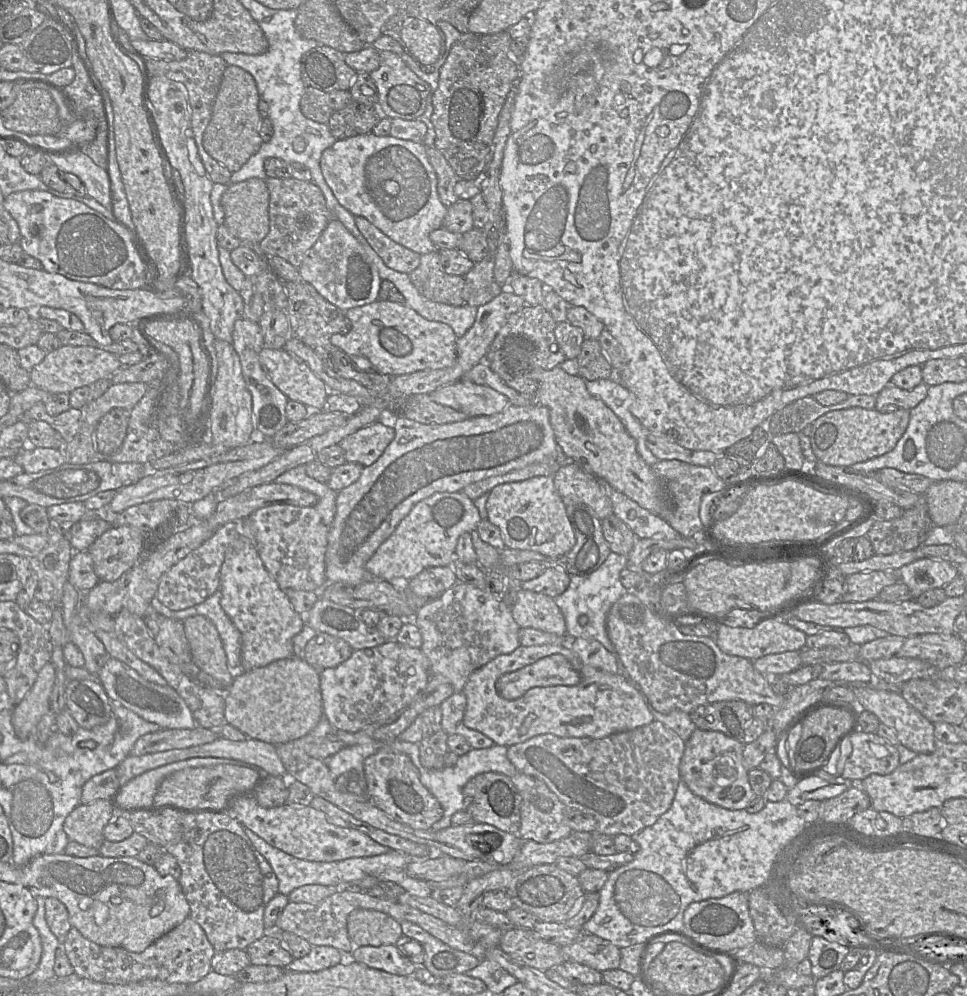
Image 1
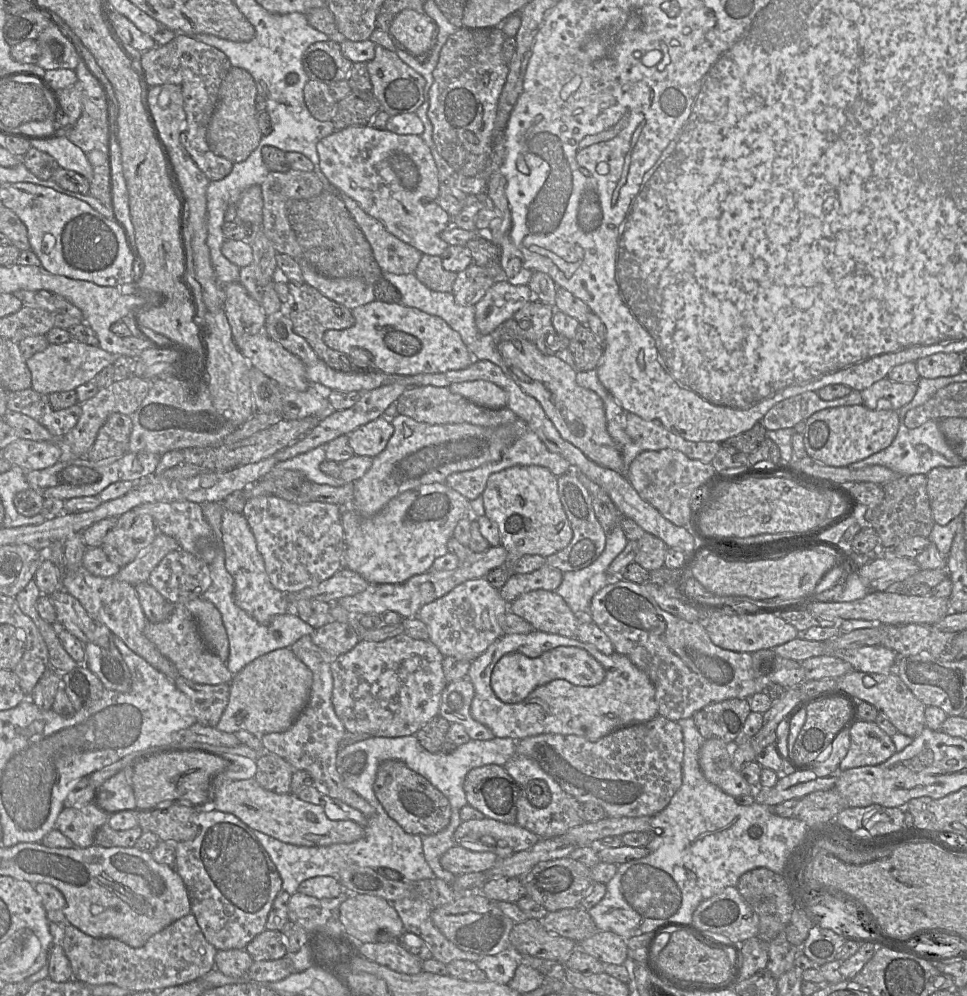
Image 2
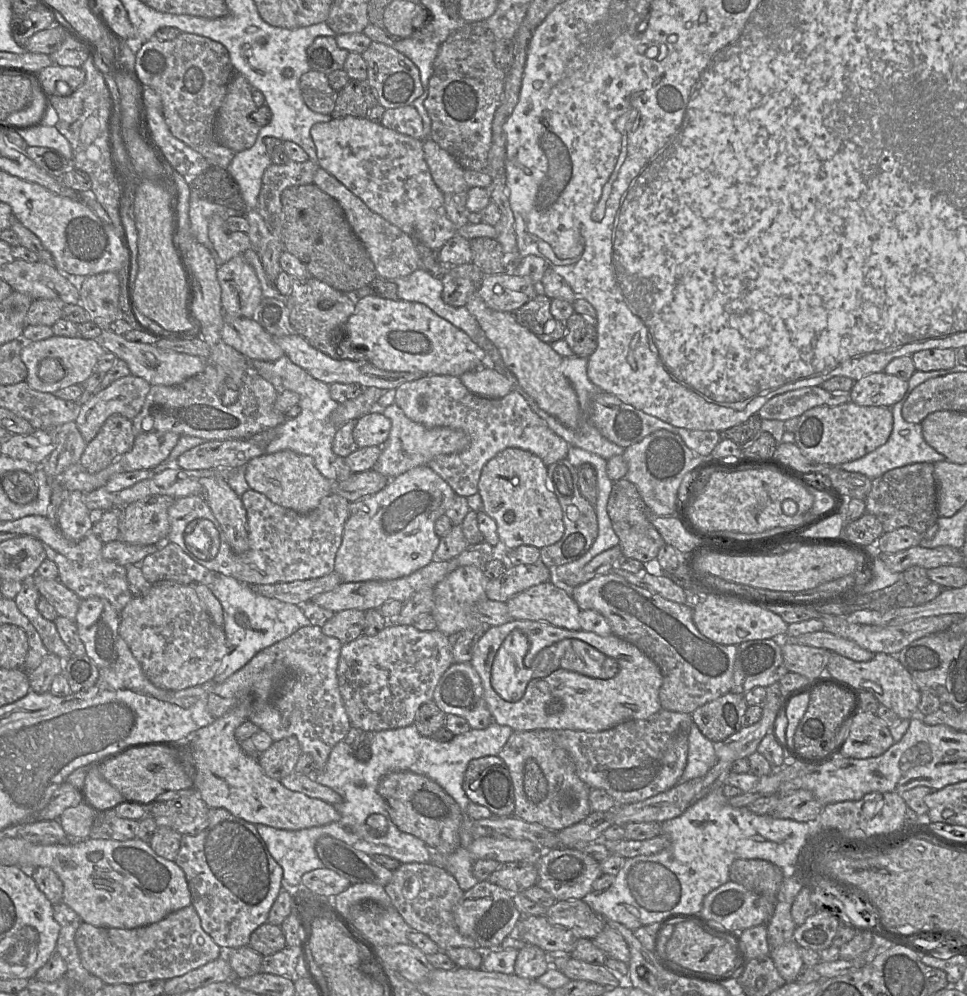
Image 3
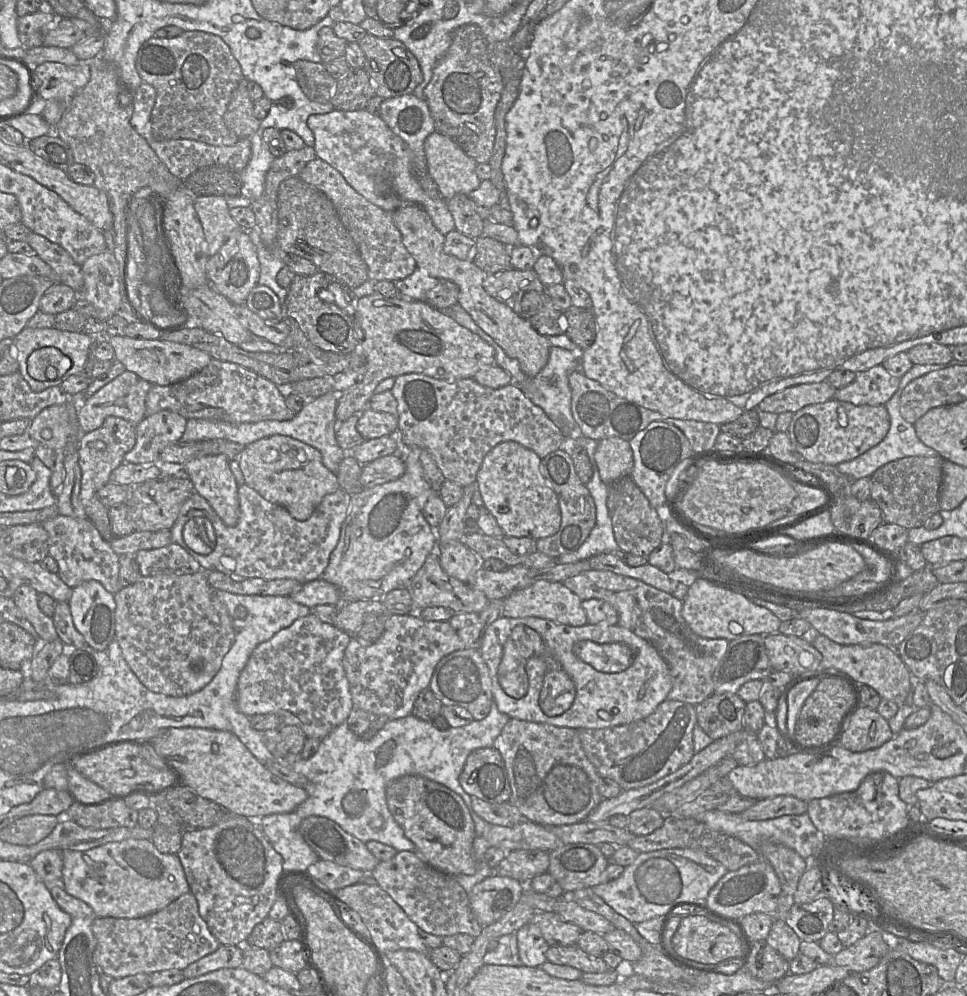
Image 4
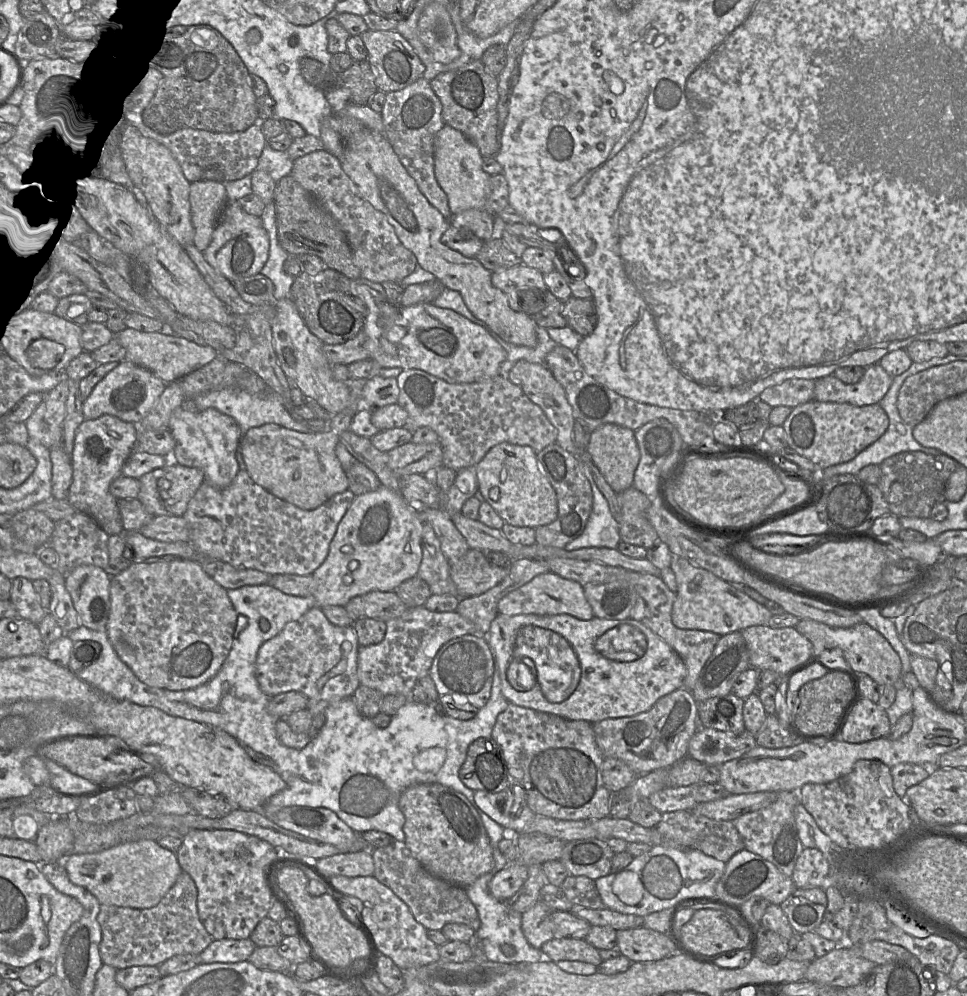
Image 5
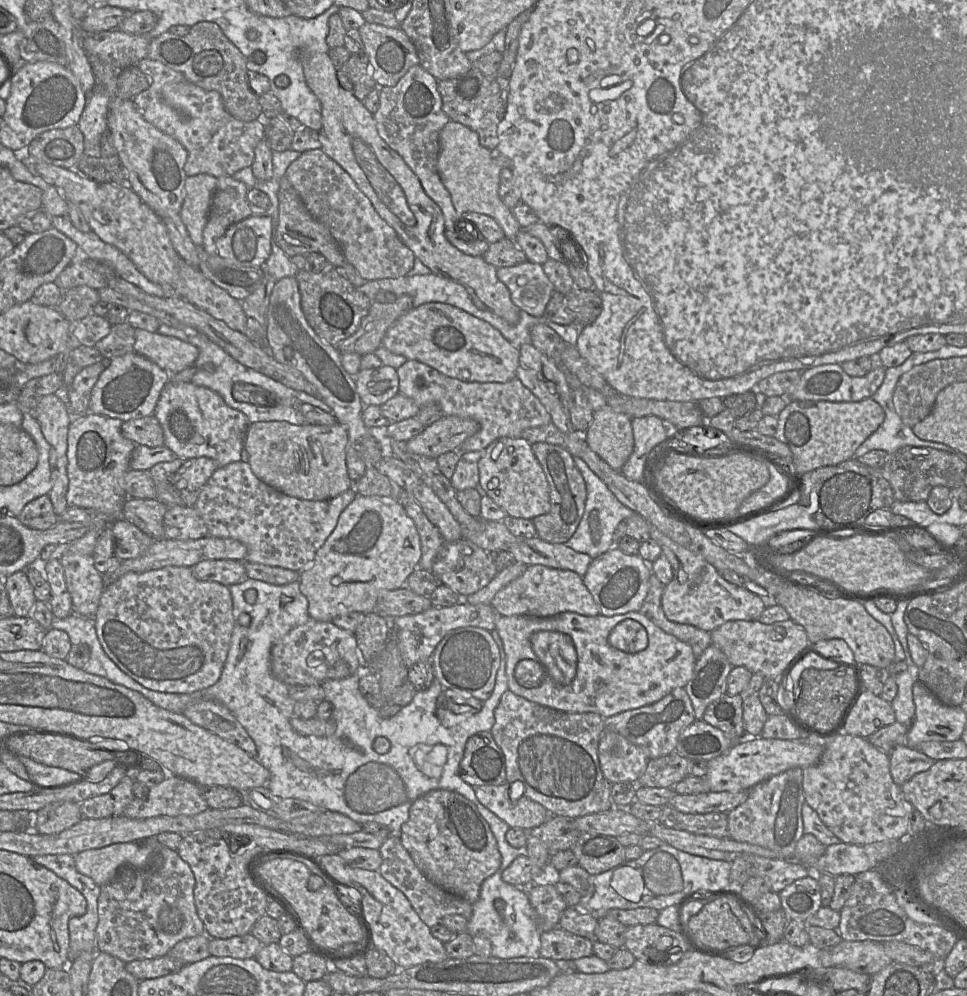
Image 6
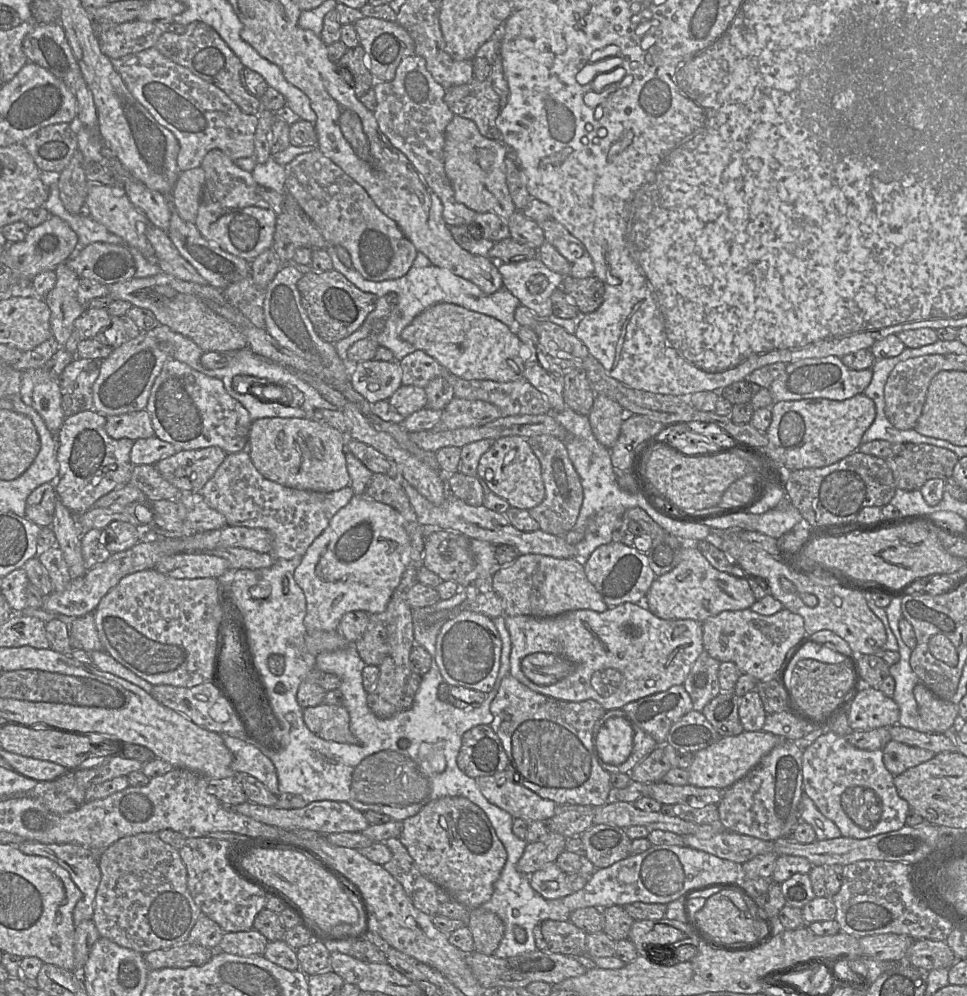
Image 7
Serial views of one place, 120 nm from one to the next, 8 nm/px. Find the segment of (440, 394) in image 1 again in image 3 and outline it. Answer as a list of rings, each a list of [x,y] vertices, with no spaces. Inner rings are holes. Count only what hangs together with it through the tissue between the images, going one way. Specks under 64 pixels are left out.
[[[488,365],[462,374],[460,380],[470,392],[486,398],[502,398],[513,390],[506,375]]]

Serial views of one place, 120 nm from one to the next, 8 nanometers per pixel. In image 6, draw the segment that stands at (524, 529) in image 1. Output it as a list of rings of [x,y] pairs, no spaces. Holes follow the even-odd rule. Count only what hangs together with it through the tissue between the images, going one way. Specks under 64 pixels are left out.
[[[501,438],[490,444],[485,450],[484,456],[478,463],[479,485],[486,494],[507,515],[516,518],[533,519],[536,516],[546,514],[550,511],[550,487],[545,473],[532,451],[532,445],[523,438]]]

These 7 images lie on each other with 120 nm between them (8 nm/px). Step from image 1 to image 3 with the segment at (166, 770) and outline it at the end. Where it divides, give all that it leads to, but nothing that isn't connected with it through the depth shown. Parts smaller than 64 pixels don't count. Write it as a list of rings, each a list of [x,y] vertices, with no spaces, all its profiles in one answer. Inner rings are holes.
[[[97,766],[89,769],[82,792],[84,802],[98,812],[114,809],[126,801],[123,795],[103,778]]]

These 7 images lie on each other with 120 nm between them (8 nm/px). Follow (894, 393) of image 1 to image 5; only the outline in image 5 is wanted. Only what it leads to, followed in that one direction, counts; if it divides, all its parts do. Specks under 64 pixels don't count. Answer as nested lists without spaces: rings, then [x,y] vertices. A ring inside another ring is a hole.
[[[877,363],[866,367],[862,378],[853,384],[846,384],[833,374],[814,381],[813,400],[864,406],[878,404],[889,390],[893,377]]]

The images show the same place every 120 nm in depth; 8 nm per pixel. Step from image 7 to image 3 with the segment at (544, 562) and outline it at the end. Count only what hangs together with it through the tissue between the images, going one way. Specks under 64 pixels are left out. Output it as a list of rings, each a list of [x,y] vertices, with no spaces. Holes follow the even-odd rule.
[[[547,581],[534,585],[507,602],[514,620],[547,622],[554,626],[580,630],[580,608],[570,590],[561,584]]]

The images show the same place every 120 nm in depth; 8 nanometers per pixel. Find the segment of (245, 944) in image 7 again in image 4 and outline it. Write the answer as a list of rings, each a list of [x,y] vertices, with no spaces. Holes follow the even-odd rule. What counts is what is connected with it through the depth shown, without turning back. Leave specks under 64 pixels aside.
[[[220,945],[215,952],[191,963],[182,970],[185,979],[196,978],[222,968],[242,967],[243,949],[243,946]]]

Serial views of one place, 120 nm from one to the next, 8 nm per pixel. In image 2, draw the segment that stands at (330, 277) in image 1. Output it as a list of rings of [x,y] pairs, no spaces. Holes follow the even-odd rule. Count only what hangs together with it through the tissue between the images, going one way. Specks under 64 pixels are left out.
[[[300,261],[300,266],[306,284],[350,310],[376,300],[374,284],[359,277],[328,278],[318,273],[306,261]]]

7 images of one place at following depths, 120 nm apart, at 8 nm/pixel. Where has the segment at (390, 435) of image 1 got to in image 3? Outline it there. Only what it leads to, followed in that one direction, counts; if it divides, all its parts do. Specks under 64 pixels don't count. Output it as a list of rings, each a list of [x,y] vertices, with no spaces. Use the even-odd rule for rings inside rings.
[[[372,410],[355,421],[353,438],[358,448],[380,446],[389,437],[391,420],[379,410]]]

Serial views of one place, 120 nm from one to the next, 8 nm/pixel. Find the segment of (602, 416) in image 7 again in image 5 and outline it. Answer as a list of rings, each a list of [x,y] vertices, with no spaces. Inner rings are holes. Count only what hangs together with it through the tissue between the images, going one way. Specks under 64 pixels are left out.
[[[604,424],[591,433],[586,453],[616,493],[633,486],[640,460],[633,430]]]

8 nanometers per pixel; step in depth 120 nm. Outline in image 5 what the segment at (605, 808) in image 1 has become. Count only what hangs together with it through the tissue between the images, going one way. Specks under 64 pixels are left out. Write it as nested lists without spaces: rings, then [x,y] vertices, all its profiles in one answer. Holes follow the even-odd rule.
[[[679,688],[659,698],[653,707],[643,713],[614,719],[605,719],[592,724],[595,740],[604,758],[623,761],[637,776],[657,769],[670,767],[687,757],[688,744],[698,726],[698,703],[690,691]]]

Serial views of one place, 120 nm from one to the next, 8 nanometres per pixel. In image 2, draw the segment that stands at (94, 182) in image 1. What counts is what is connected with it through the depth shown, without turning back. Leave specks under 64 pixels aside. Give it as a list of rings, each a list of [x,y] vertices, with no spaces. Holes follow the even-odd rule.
[[[55,134],[49,139],[33,139],[30,145],[52,156],[61,168],[75,171],[88,181],[93,178],[93,166],[86,155],[64,134]]]

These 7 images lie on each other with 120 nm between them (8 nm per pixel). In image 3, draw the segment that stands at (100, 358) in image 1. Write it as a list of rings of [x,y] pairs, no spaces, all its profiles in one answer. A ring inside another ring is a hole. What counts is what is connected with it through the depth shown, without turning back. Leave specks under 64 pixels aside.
[[[53,335],[45,340],[23,342],[21,359],[28,371],[26,382],[34,390],[44,393],[55,393],[57,390],[71,385],[81,385],[95,372],[95,366],[105,351],[104,347],[96,339],[85,339],[81,336],[70,338]],[[45,358],[54,358],[61,363],[63,377],[60,380],[44,382],[38,377],[39,363]]]

